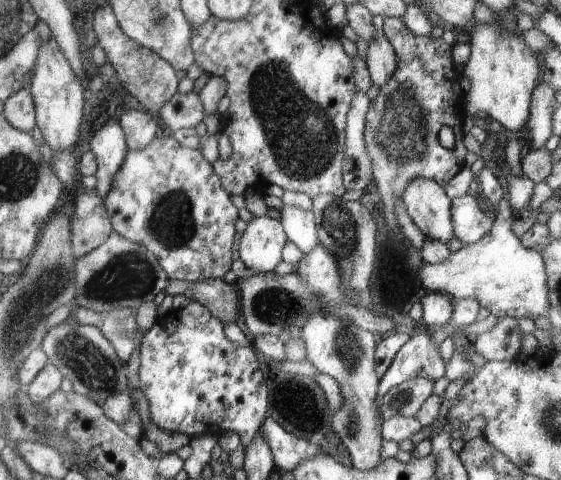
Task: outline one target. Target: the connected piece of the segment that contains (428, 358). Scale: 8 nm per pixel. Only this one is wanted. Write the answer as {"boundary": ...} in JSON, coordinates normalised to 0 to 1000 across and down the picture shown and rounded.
{"boundary":[[[749,679],[742,696],[711,727],[690,775],[676,788],[670,840],[683,852],[688,817],[731,788],[758,785],[781,792],[793,781],[793,760],[781,731],[781,717],[766,710],[770,696]]]}

